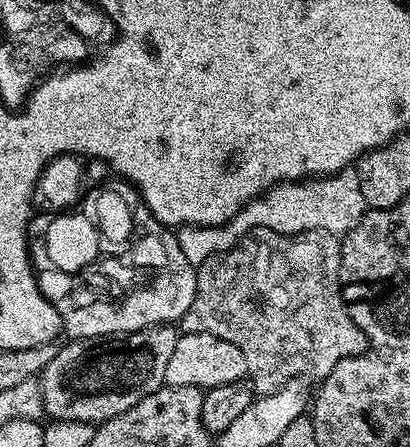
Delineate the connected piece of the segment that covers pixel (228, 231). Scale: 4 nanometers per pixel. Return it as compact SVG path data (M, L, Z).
M353 167L344 168L341 172L325 178L307 178L297 182L283 182L269 188L260 196L255 196L249 204L239 208L235 216L227 224L217 224L211 228L199 228L197 226L183 226L177 229L176 235L180 242L180 250L184 250L184 258L192 265L199 265L213 256L219 256L222 252L232 250L238 241L243 240L246 235L256 228L267 228L276 230L285 236L295 236L308 230L324 230L328 234L339 238L346 235L360 222L360 218L368 211L364 202L364 194L360 190L360 178Z

